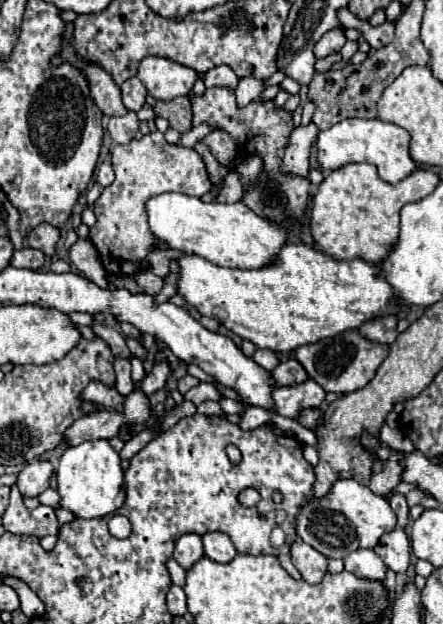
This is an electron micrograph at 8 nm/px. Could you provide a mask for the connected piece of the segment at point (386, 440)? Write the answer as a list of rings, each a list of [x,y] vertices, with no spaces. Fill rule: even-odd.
[[[387,424],[383,426],[383,430],[381,430],[381,442],[383,444],[387,444],[389,448],[395,448],[395,450],[401,450],[401,452],[415,452],[415,446],[413,446],[413,442],[407,438],[403,438],[401,436],[401,432],[399,430],[391,430]]]

